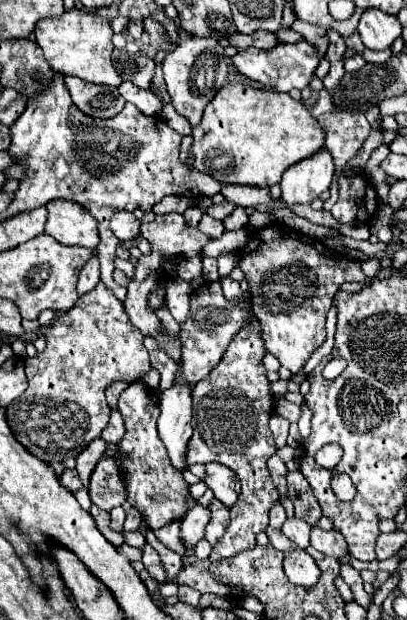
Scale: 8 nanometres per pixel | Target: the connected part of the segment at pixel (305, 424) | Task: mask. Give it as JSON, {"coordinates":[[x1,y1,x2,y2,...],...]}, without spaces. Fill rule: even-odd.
{"coordinates":[[303,403,303,415,299,419,299,431,301,431,303,441,309,437,309,431,311,431,311,411,305,407,305,403]]}

